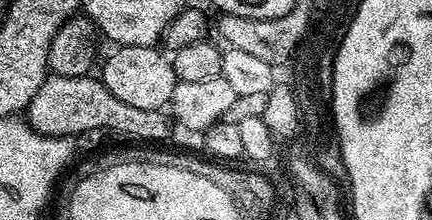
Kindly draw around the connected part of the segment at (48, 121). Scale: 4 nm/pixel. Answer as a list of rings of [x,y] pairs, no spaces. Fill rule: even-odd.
[[[50,74],[46,76],[43,86],[39,86],[39,94],[29,103],[27,119],[37,131],[45,136],[67,136],[78,138],[84,132],[101,132],[106,128],[109,132],[118,132],[121,136],[130,136],[133,142],[157,142],[153,140],[165,140],[169,136],[169,124],[171,120],[164,111],[138,110],[135,106],[127,106],[127,102],[115,98],[111,90],[96,75],[88,74],[77,77],[65,77]]]

